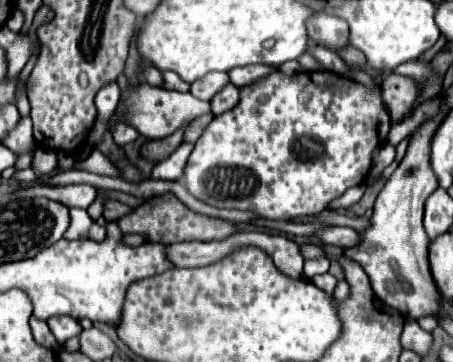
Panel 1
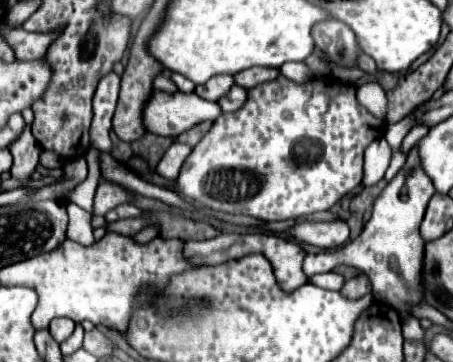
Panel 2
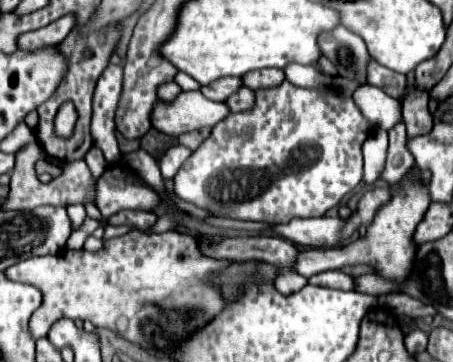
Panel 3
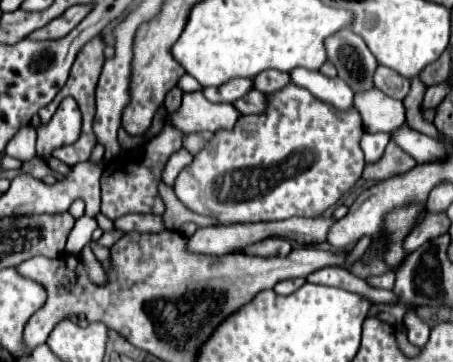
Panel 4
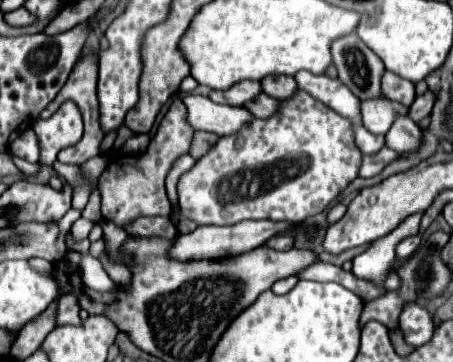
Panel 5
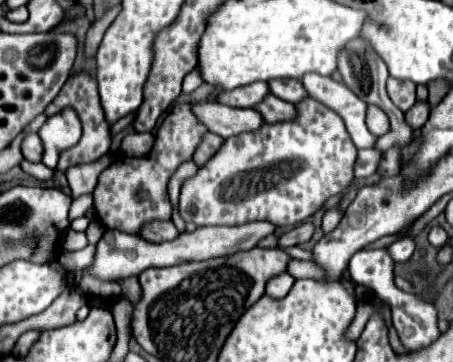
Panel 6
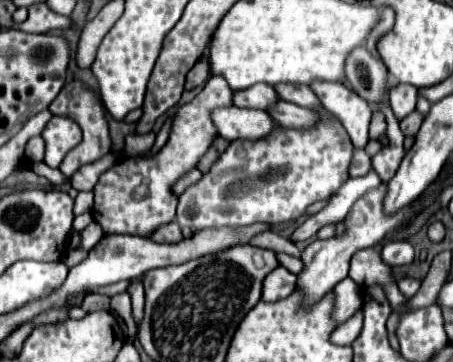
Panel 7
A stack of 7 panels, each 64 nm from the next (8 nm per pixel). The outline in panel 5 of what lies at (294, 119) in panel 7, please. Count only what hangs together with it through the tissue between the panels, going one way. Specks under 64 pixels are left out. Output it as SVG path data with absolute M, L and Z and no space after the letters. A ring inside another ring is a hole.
M260 92L260 96L256 96L256 100L252 100L252 104L246 104L244 108L248 108L248 112L252 112L252 116L256 118L268 118L272 116L280 106L280 100Z

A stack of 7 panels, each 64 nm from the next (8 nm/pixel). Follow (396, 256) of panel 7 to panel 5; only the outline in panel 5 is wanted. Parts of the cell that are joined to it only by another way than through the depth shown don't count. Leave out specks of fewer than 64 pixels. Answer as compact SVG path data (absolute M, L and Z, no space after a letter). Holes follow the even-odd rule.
M416 234L416 236L408 236L404 238L398 246L396 246L396 256L400 260L406 260L418 246L420 246L420 240L422 240L422 234Z

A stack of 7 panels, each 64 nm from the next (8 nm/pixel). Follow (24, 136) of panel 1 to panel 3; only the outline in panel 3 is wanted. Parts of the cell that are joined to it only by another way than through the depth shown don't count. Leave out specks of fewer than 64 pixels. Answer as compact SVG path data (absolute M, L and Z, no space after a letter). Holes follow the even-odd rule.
M38 142L30 144L28 148L24 148L24 152L16 154L16 166L12 170L10 194L8 194L8 200L6 200L6 204L2 208L6 208L6 210L32 210L32 208L44 206L44 204L70 206L70 204L84 204L84 202L95 203L96 186L92 182L90 170L88 170L88 166L86 166L84 160L66 162L62 174L56 180L52 180L48 184L42 184L36 178L36 172L34 172L34 164L40 158L44 158L44 150L42 150L42 146Z

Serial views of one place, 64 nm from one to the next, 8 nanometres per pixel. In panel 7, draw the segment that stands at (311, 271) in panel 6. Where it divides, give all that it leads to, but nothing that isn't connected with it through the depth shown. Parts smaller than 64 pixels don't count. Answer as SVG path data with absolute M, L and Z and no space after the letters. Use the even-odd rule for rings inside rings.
M278 254L278 260L282 262L282 266L286 270L290 270L292 274L298 274L300 268L302 268L302 260L300 258L294 258L294 256L286 256L286 254Z

